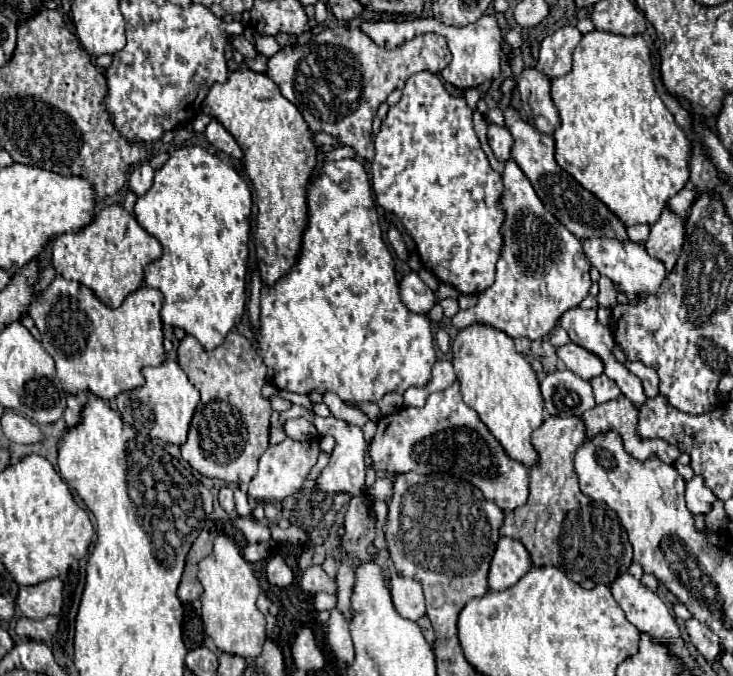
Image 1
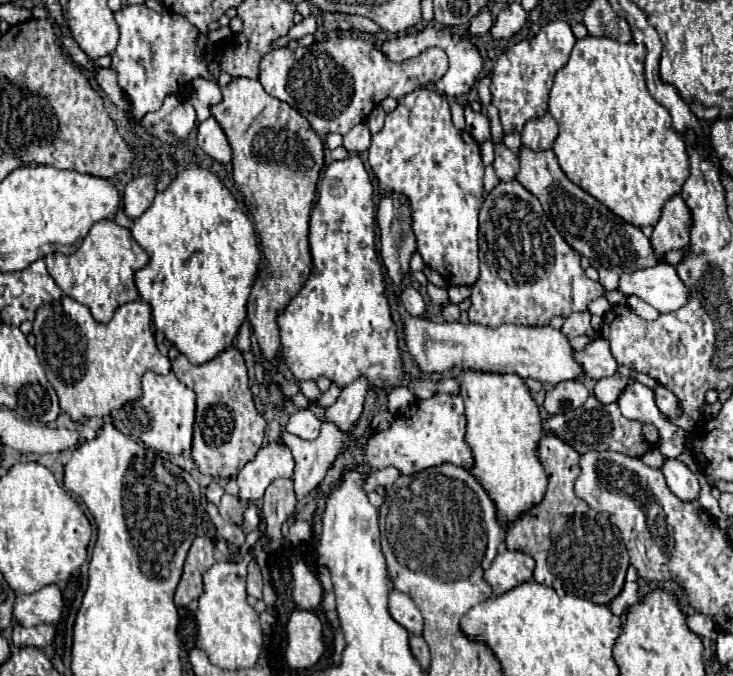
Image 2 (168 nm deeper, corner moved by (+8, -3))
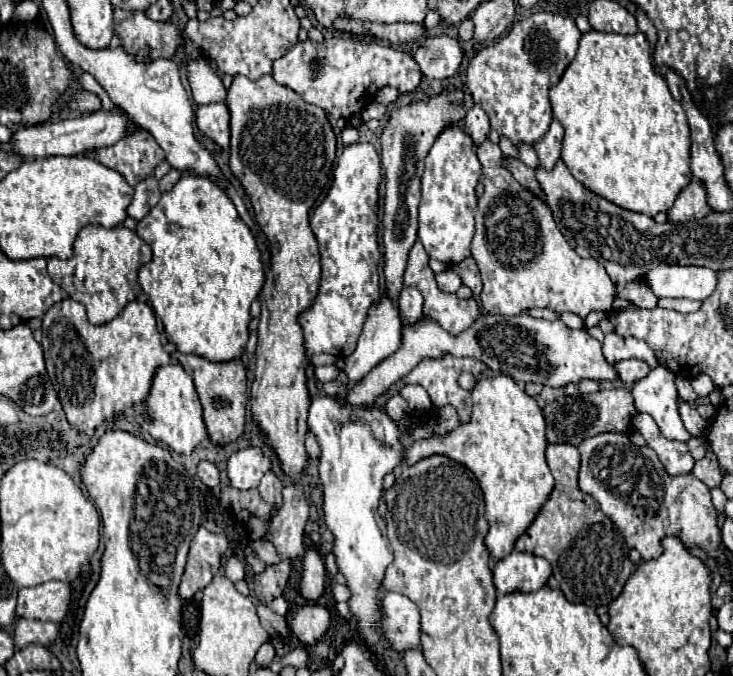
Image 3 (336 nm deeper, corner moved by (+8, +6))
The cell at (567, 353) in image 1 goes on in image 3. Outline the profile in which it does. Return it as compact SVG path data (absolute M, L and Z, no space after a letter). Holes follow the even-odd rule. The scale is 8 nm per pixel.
M610 333L602 343L602 351L608 363L618 363L624 359L642 359L650 367L658 367L654 351L644 341L634 337L620 337L618 333Z

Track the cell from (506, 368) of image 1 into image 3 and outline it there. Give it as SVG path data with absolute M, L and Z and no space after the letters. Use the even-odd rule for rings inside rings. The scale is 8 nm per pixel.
M508 375L482 377L472 391L472 403L470 423L456 427L450 435L442 435L442 439L422 439L422 443L414 443L414 447L406 449L406 465L438 453L466 465L476 475L484 493L486 521L490 525L484 545L490 551L492 563L496 563L502 555L510 555L518 535L530 527L554 489L554 477L544 455L548 445L546 423L534 397L526 395Z

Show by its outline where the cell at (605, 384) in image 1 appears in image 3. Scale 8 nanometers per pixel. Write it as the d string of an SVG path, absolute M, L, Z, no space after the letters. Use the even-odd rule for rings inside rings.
M628 359L628 361L620 361L620 363L614 363L614 367L618 369L620 373L620 379L624 383L636 383L640 381L642 377L646 377L652 369L648 367L648 363L642 363L640 359Z

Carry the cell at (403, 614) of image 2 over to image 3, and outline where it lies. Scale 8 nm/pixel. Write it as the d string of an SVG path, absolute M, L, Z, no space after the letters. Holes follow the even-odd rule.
M386 593L382 597L380 625L394 651L406 653L420 647L420 613L408 597L400 593Z

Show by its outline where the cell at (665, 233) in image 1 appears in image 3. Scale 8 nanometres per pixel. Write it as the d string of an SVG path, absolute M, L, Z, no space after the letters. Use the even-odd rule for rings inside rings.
M692 179L690 185L678 195L674 207L668 211L668 221L686 223L686 221L692 221L692 219L702 219L710 211L712 209L706 201L704 183L698 181L698 179Z

